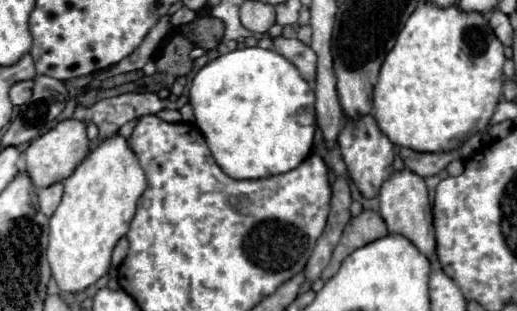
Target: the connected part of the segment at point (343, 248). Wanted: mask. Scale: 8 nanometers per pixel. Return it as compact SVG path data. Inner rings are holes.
M363 210L359 216L351 218L349 224L345 226L345 230L343 230L343 236L341 236L339 244L337 244L335 250L333 250L333 258L331 258L329 266L327 266L327 268L323 270L323 274L321 274L323 282L331 280L331 278L337 274L339 266L343 264L343 260L345 260L351 252L355 252L357 248L361 248L361 246L365 246L365 244L369 244L369 242L375 242L375 240L379 240L379 238L385 238L387 234L389 234L389 232L387 232L387 228L385 228L385 222L381 220L381 216L379 216L377 212Z

